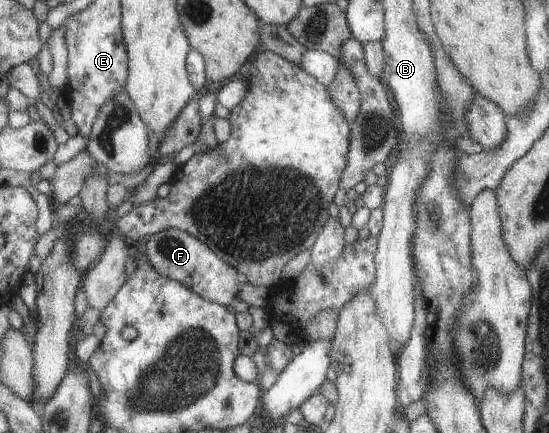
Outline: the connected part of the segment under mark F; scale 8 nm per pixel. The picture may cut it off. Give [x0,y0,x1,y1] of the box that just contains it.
[145,228,246,307]

